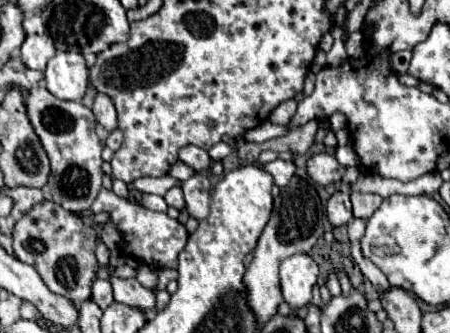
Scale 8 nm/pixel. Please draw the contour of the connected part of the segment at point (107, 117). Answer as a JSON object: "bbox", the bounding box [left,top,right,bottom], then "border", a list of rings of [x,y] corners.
{"bbox":[93,93,117,131],"border":[[[97,93],[95,103],[93,103],[93,113],[95,113],[97,121],[99,121],[107,131],[113,131],[113,129],[117,127],[115,105],[113,105],[111,97],[107,97],[105,93]]]}

